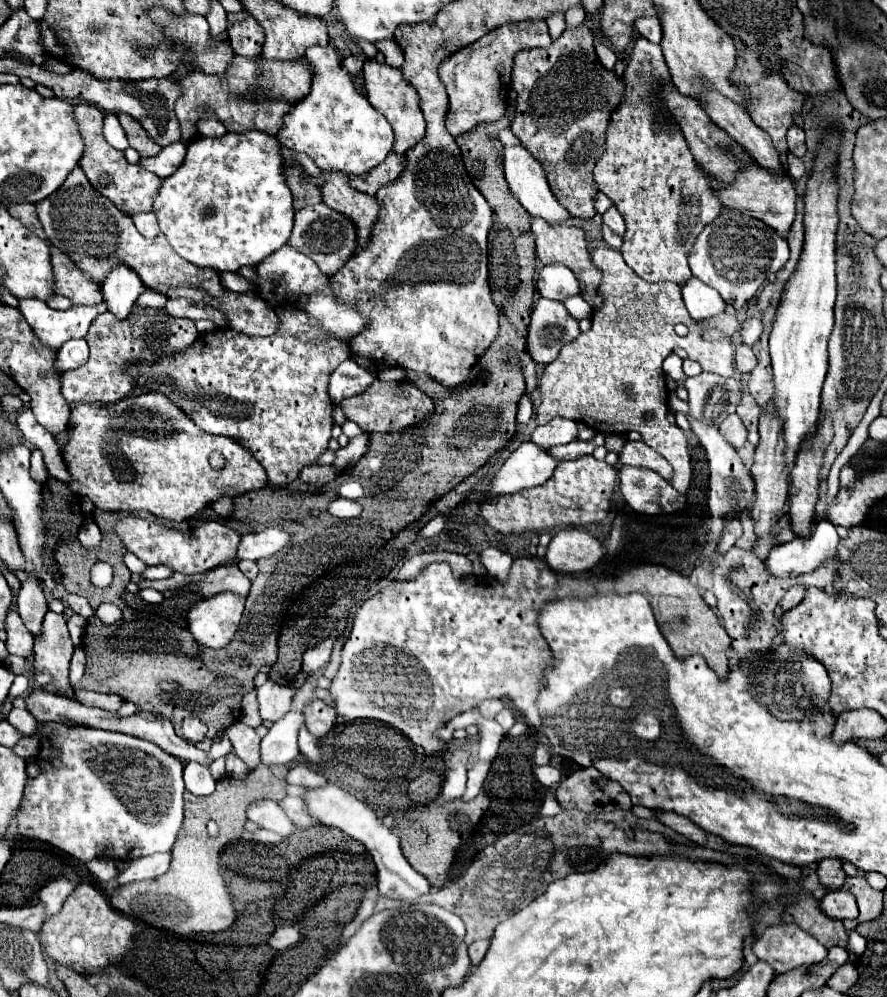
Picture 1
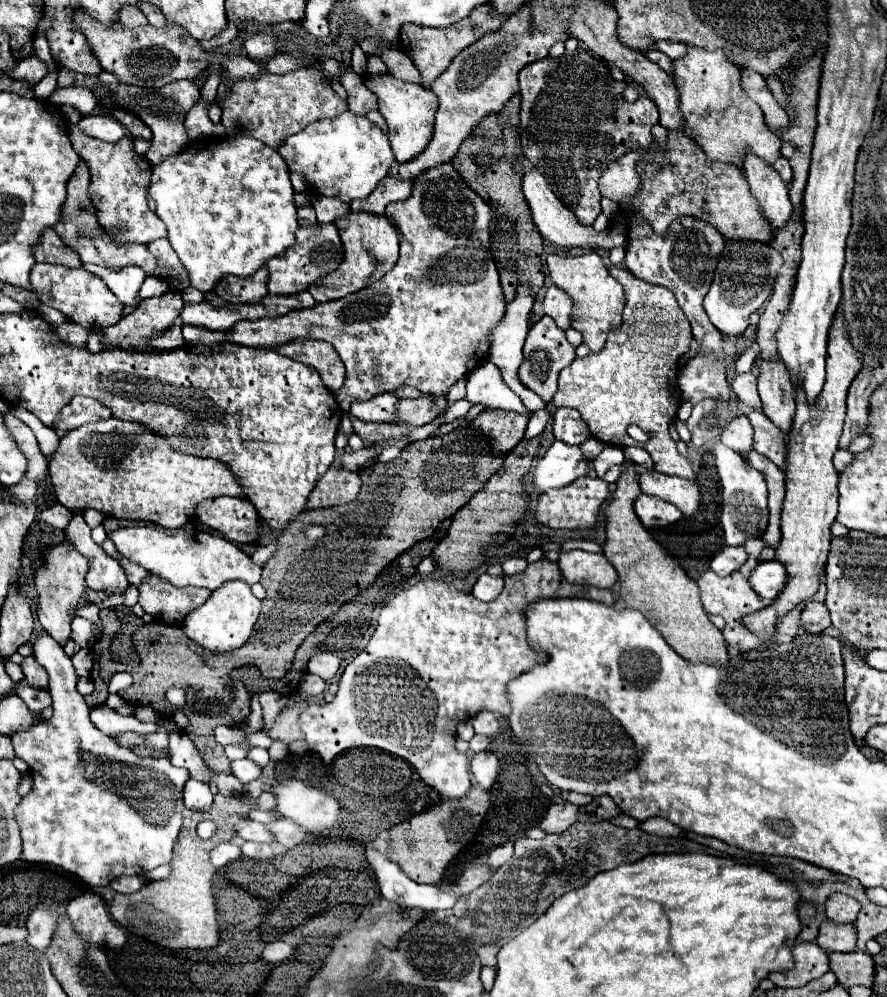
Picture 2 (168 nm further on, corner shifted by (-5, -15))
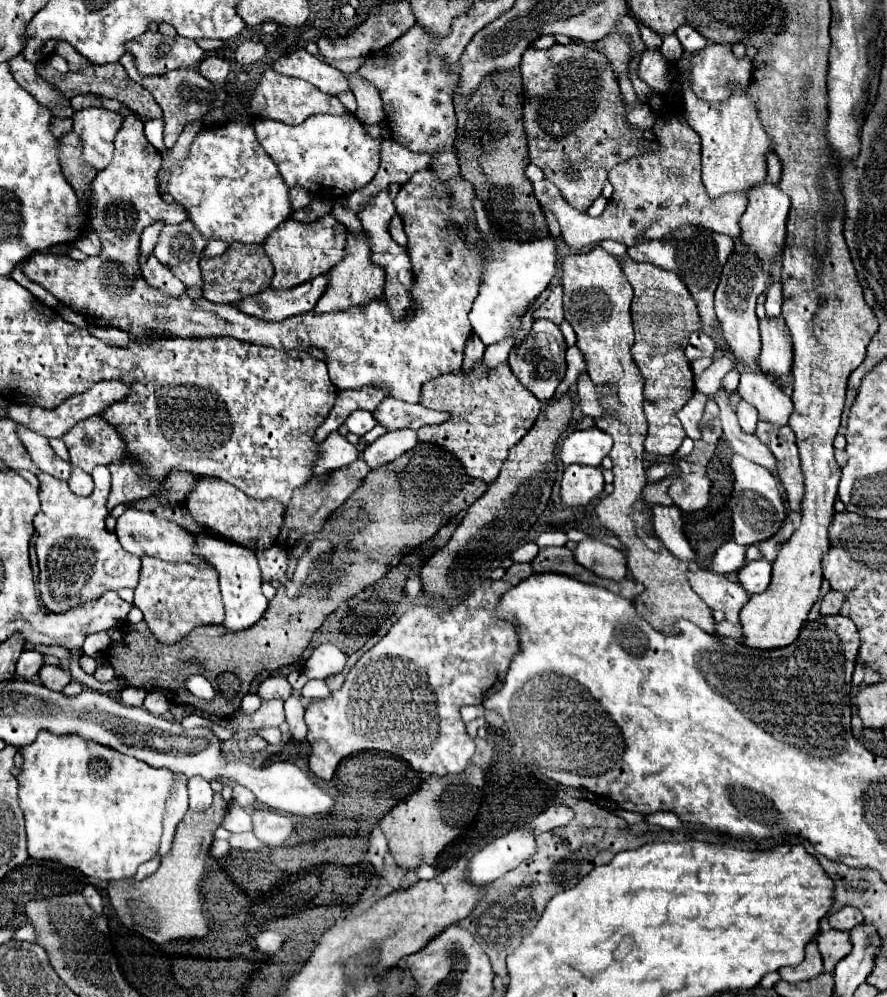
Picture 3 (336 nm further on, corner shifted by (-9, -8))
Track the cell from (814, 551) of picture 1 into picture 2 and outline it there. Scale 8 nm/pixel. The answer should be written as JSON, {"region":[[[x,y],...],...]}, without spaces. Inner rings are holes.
{"region":[[[770,560],[770,562],[760,562],[750,578],[748,578],[752,590],[760,596],[760,598],[776,598],[778,592],[784,588],[786,584],[786,570],[780,562],[776,560]]]}

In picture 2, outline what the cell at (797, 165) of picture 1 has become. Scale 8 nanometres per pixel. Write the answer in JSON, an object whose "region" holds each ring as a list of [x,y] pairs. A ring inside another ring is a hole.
{"region":[[[778,158],[778,160],[772,164],[772,168],[776,168],[776,172],[782,176],[784,182],[790,182],[790,180],[792,180],[792,168],[790,168],[790,164],[788,164],[786,158]]]}

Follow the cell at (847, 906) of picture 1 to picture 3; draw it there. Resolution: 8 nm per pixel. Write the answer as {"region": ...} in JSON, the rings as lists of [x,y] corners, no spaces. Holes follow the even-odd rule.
{"region":[[[824,927],[818,933],[818,949],[824,957],[824,969],[832,971],[834,965],[846,957],[852,951],[852,943],[850,943],[850,933],[848,931],[838,931],[832,927]]]}

